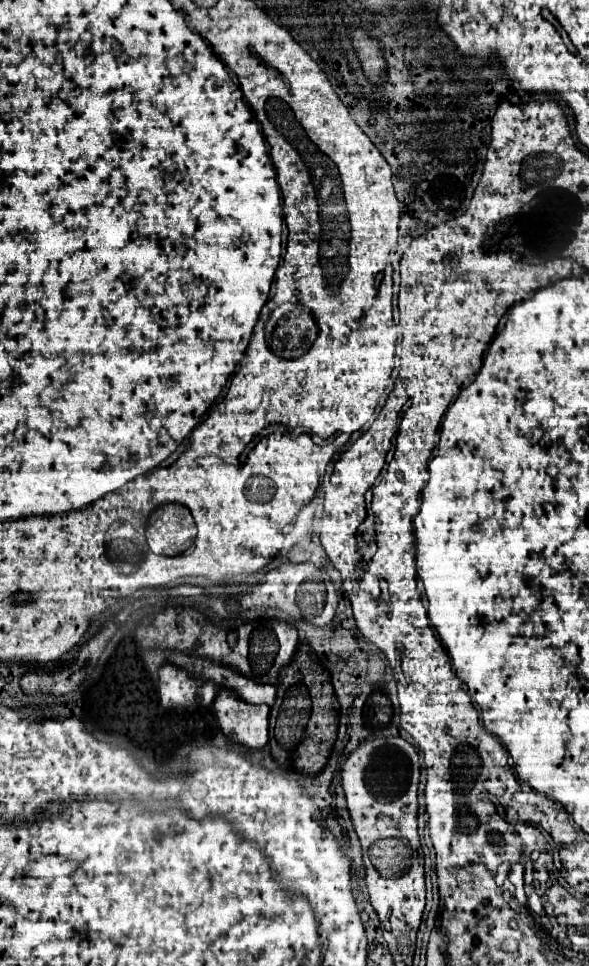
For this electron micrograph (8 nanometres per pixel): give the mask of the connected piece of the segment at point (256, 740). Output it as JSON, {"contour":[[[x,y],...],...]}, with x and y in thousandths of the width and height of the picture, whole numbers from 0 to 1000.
{"contour":[[[375,713],[362,726],[379,759],[399,769],[443,775],[457,765],[457,730],[423,730],[392,713]]]}

